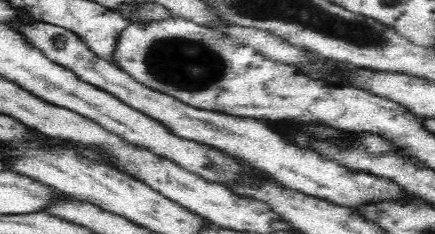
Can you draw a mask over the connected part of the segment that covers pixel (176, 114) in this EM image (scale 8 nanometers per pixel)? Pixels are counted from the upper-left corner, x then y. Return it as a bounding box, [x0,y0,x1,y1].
[17,22,418,210]

